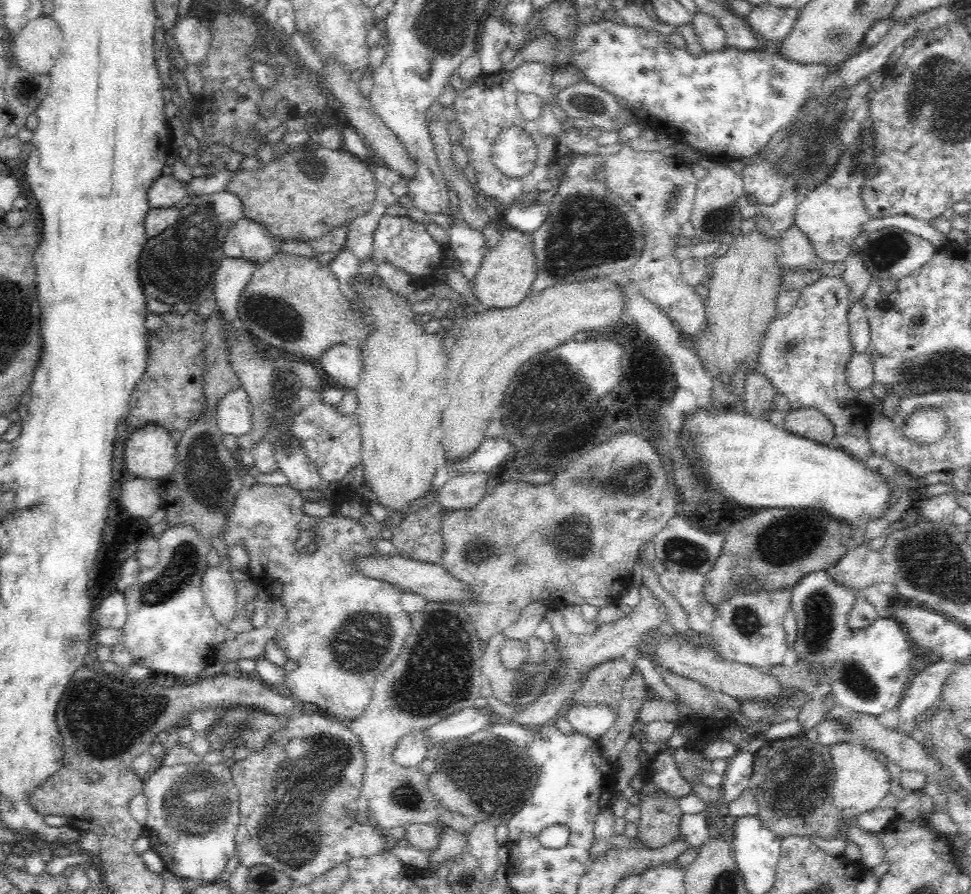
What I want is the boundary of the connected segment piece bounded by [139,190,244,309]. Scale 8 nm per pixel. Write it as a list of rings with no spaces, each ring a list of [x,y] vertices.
[[[214,192],[193,197],[188,206],[181,210],[178,224],[168,227],[162,234],[149,238],[139,258],[139,281],[146,299],[159,300],[166,304],[185,302],[192,309],[206,299],[213,298],[214,274],[219,262],[225,257],[223,242],[230,227],[244,218],[242,201],[232,192]]]

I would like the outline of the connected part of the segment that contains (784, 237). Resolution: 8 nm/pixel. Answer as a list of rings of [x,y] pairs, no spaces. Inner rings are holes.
[[[796,225],[790,226],[778,237],[780,243],[780,254],[778,254],[778,265],[787,269],[802,269],[818,271],[823,266],[818,258],[810,239]]]

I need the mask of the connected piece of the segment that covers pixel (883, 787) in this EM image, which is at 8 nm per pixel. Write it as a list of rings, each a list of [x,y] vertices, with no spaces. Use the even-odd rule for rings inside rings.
[[[846,741],[834,744],[829,749],[834,767],[833,805],[842,819],[850,823],[862,812],[879,806],[880,800],[890,793],[890,773],[884,759],[864,745],[855,746]]]

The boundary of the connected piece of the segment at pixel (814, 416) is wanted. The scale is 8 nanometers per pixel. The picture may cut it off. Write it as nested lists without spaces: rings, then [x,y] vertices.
[[[816,408],[790,411],[784,419],[783,428],[789,433],[824,445],[831,445],[834,436],[834,425]]]

